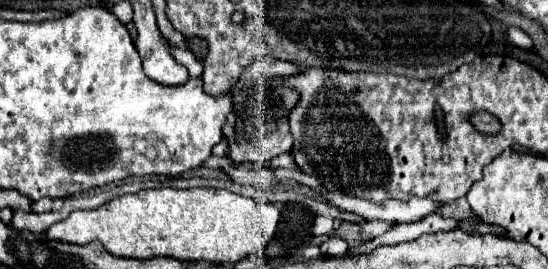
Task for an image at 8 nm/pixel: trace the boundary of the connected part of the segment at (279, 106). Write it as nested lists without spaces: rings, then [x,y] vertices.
[[[264,56],[264,58],[254,60],[236,80],[236,84],[230,88],[232,112],[228,114],[222,134],[226,136],[230,144],[228,156],[236,164],[238,162],[270,162],[278,154],[290,152],[292,134],[288,128],[288,116],[290,116],[290,110],[298,102],[298,94],[296,90],[280,84],[280,80],[292,74],[300,74],[300,70],[302,66],[298,64]]]

